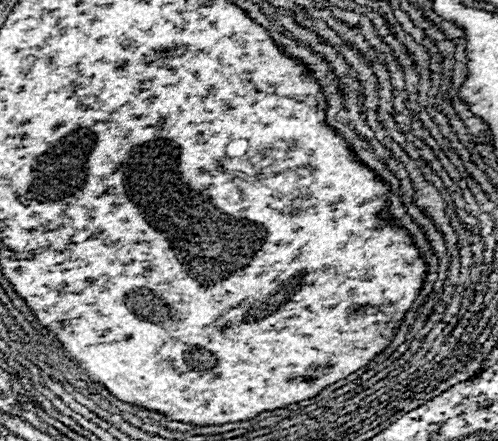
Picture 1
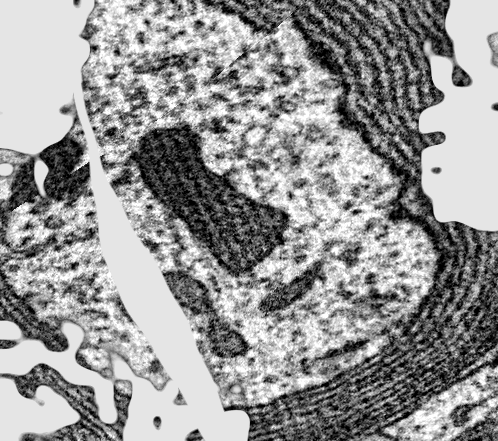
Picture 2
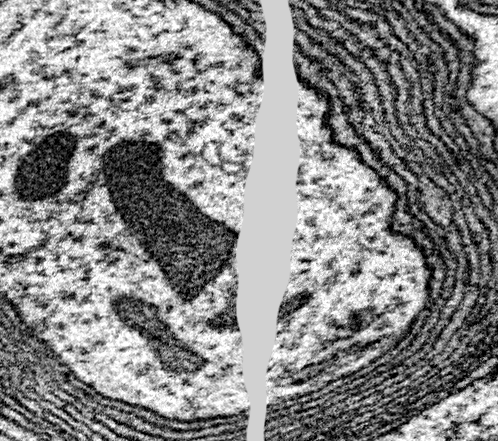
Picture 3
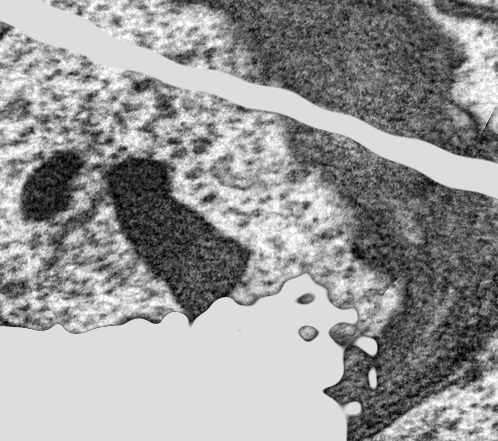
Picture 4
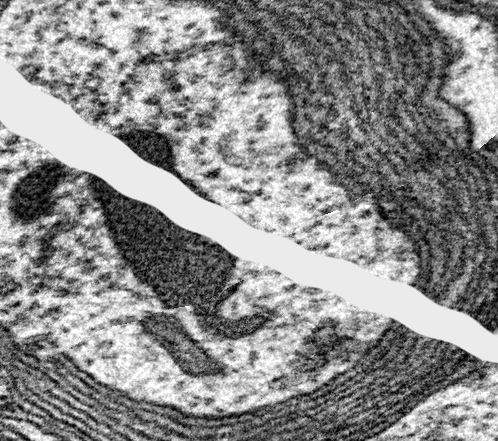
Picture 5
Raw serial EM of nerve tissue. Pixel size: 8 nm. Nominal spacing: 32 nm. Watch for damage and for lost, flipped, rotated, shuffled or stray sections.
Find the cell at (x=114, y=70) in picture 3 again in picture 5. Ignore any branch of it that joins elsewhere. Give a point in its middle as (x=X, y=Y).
(x=88, y=221)

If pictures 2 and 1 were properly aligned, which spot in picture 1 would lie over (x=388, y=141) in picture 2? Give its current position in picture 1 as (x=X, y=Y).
(x=366, y=155)

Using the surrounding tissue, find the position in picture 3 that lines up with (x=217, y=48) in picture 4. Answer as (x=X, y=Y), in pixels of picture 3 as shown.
(x=203, y=52)

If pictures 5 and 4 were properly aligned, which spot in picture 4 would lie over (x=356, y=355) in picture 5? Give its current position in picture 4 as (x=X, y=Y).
(x=352, y=353)

